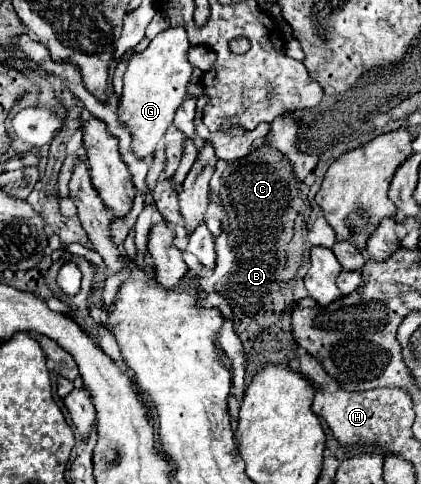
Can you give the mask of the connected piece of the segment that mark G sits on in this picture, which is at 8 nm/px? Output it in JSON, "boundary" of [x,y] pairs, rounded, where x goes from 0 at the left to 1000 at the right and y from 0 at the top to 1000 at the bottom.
{"boundary":[[[397,60],[378,68],[340,110],[316,114],[302,130],[278,238],[283,254],[311,275],[311,312],[325,329],[344,329],[368,316],[382,283],[411,254],[416,229],[444,196],[439,180],[458,147],[458,134],[444,122],[449,97],[439,60]]]}

